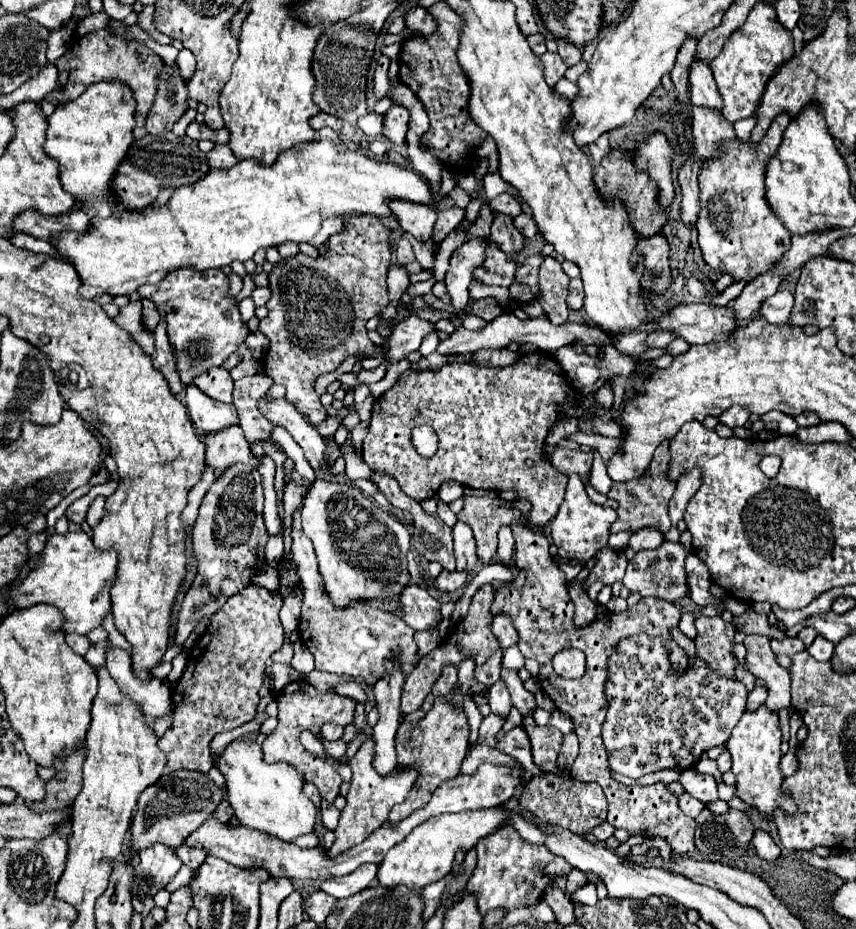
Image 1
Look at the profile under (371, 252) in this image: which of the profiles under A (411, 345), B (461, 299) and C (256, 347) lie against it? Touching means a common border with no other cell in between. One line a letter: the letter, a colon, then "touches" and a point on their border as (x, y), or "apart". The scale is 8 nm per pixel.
A: touches (373, 341)
B: apart
C: touches (268, 341)

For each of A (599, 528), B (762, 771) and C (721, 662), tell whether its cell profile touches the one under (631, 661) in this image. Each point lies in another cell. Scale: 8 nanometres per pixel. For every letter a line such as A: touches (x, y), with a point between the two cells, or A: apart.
A: apart
B: touches (733, 727)
C: touches (714, 669)

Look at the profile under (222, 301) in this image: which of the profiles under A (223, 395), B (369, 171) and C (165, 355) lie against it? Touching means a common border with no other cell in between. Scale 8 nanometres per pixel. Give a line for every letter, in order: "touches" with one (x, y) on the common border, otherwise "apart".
A: touches (204, 370)
B: touches (189, 268)
C: touches (173, 352)

